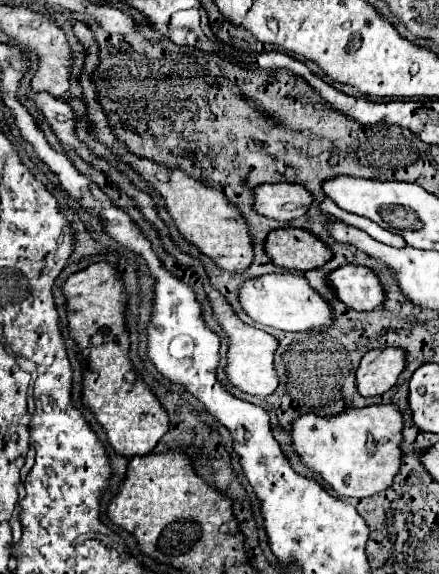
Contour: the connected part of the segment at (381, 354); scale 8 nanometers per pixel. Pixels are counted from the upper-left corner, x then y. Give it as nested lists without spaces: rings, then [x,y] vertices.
[[[382,348],[382,350],[366,352],[356,370],[358,392],[362,396],[384,394],[396,384],[404,366],[406,366],[406,360],[400,348]]]

